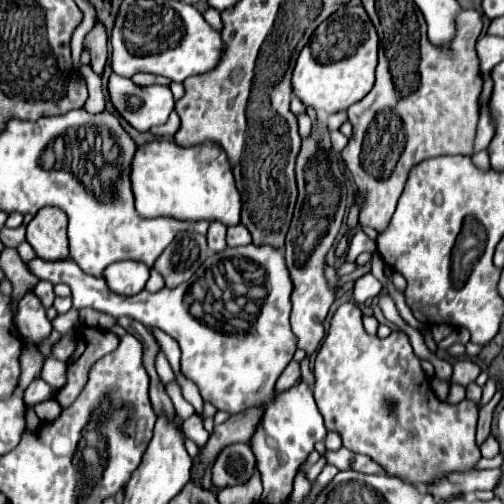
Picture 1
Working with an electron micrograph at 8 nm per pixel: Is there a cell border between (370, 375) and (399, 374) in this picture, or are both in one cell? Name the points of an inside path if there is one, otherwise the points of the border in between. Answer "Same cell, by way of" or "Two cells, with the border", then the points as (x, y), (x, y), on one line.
Same cell, by way of (385, 371)

